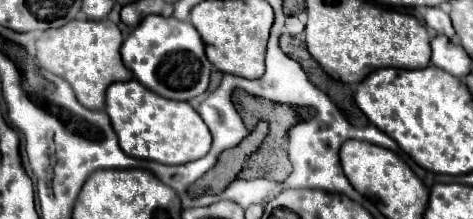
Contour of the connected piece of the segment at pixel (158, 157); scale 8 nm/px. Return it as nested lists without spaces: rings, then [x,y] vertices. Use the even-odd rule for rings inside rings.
[[[138,80],[114,82],[106,90],[106,112],[120,138],[120,148],[128,156],[162,164],[186,164],[206,156],[210,150],[210,130],[188,102],[166,100],[150,92]]]

